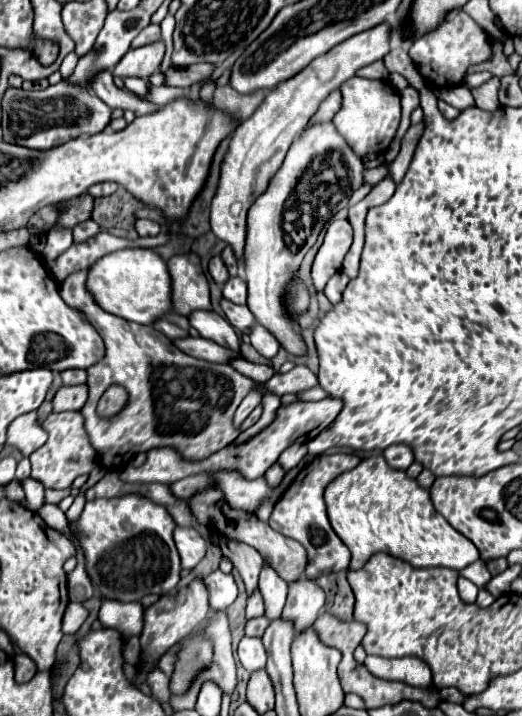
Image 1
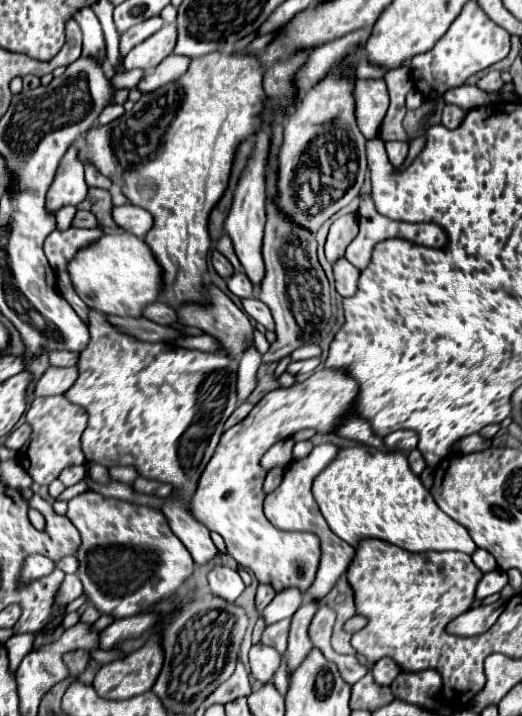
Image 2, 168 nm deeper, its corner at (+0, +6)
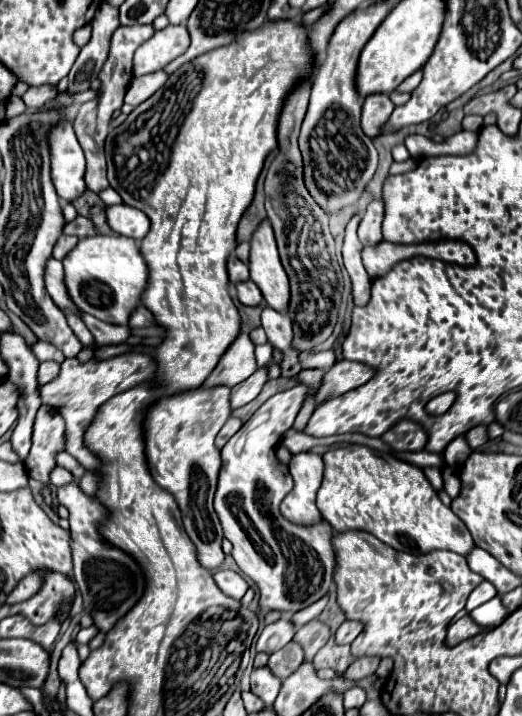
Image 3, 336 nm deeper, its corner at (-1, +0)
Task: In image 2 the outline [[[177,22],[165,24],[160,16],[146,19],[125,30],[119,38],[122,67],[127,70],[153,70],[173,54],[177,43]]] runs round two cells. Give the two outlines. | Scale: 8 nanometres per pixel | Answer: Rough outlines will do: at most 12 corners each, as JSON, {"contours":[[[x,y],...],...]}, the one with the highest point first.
{"contours":[[[160,16],[146,19],[125,30],[119,38],[124,60],[135,45],[165,25]],[[177,22],[163,25],[122,60],[127,70],[153,70],[173,54]]]}

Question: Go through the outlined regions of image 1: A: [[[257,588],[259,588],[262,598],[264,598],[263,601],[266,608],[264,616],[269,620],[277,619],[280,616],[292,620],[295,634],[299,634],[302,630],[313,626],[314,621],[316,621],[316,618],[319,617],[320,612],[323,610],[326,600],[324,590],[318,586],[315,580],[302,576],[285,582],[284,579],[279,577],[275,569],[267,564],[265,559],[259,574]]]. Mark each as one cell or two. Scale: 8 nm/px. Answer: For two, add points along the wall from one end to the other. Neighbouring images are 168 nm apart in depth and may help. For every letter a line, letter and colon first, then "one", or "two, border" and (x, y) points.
A: two, border (287, 582), (285, 602), (280, 613), (281, 615)

